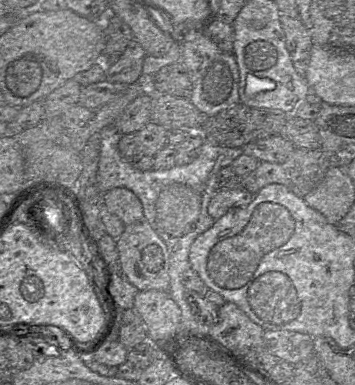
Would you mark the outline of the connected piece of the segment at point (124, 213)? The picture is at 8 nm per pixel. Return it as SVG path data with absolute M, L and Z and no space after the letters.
M117 187L105 192L101 203L125 225L145 221L141 201L127 188Z

